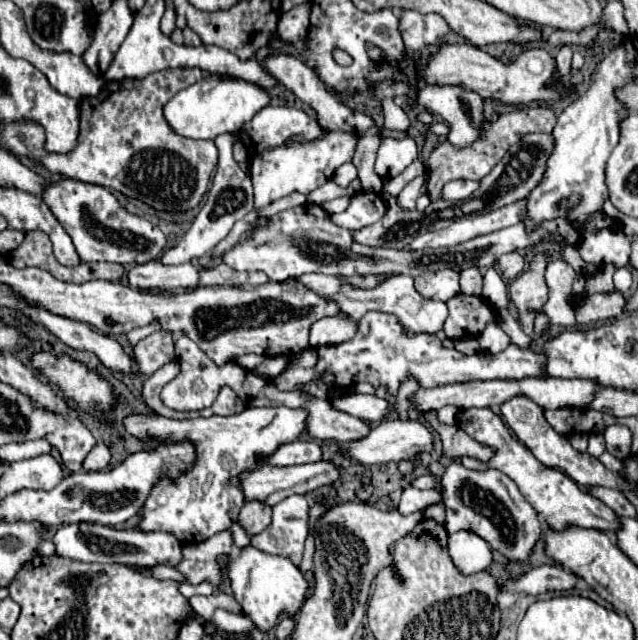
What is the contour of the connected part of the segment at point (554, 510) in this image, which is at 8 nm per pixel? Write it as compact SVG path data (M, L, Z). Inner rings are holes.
M483 407L483 409L463 409L459 415L459 427L473 437L477 443L493 449L493 457L483 463L479 459L473 457L461 457L461 465L469 467L469 469L499 469L505 475L509 475L519 491L523 493L525 501L533 505L533 509L545 519L545 523L553 529L563 529L567 525L577 525L577 527L587 527L587 529L601 529L601 531L617 531L619 521L617 515L601 501L597 501L593 495L589 495L587 491L581 491L581 487L563 471L555 469L555 467L547 467L541 461L537 461L533 457L533 453L511 433L511 429L505 425L503 417L493 413L491 409Z

